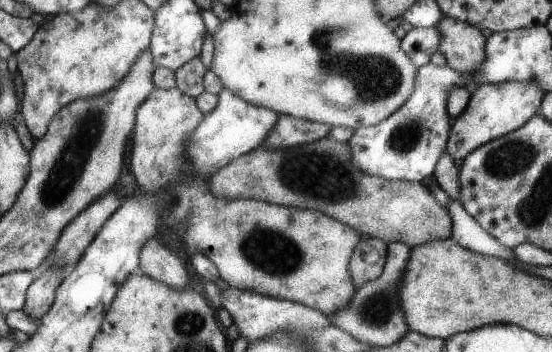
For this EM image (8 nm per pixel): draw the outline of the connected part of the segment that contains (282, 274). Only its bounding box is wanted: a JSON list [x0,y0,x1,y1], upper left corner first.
[129,86,362,316]

